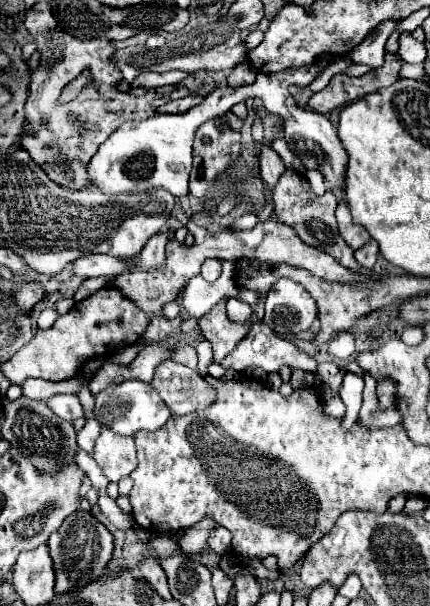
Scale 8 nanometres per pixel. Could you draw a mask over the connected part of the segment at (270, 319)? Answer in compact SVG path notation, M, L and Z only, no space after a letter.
M279 279L265 301L263 323L279 337L307 331L317 317L317 303L295 281Z

